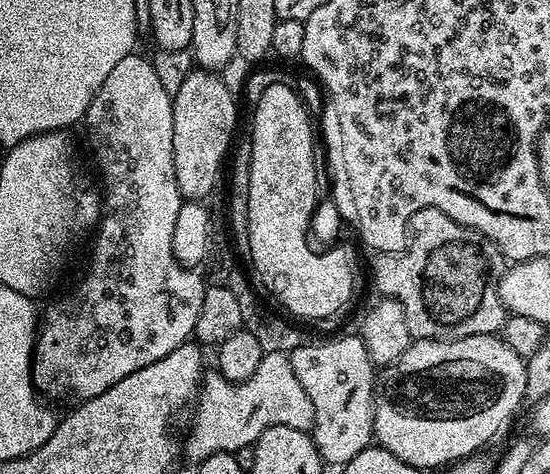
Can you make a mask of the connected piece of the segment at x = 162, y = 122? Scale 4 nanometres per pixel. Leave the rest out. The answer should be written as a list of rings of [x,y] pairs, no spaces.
[[[133,50],[122,62],[116,63],[114,70],[98,86],[98,94],[94,94],[94,102],[90,102],[83,123],[88,124],[88,144],[92,147],[92,156],[96,159],[96,168],[100,171],[102,187],[102,215],[95,229],[96,241],[92,244],[92,257],[88,260],[88,269],[80,280],[80,285],[73,292],[65,294],[61,300],[56,300],[48,309],[43,309],[42,319],[36,333],[36,344],[32,354],[32,384],[41,397],[56,396],[59,392],[72,391],[77,401],[83,402],[110,390],[114,382],[122,382],[126,374],[134,374],[134,370],[142,370],[142,366],[150,366],[150,362],[158,362],[158,358],[166,358],[170,350],[189,343],[195,333],[198,313],[202,310],[202,298],[206,280],[197,269],[184,268],[174,258],[174,221],[178,218],[178,210],[182,197],[178,190],[178,182],[174,178],[174,114],[172,113],[173,93],[164,85],[162,77],[156,73],[156,68],[139,51]]]

